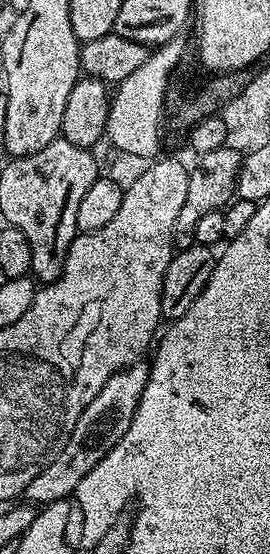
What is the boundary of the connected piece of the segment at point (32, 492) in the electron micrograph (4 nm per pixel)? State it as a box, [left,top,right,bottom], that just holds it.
[25,360,150,507]

